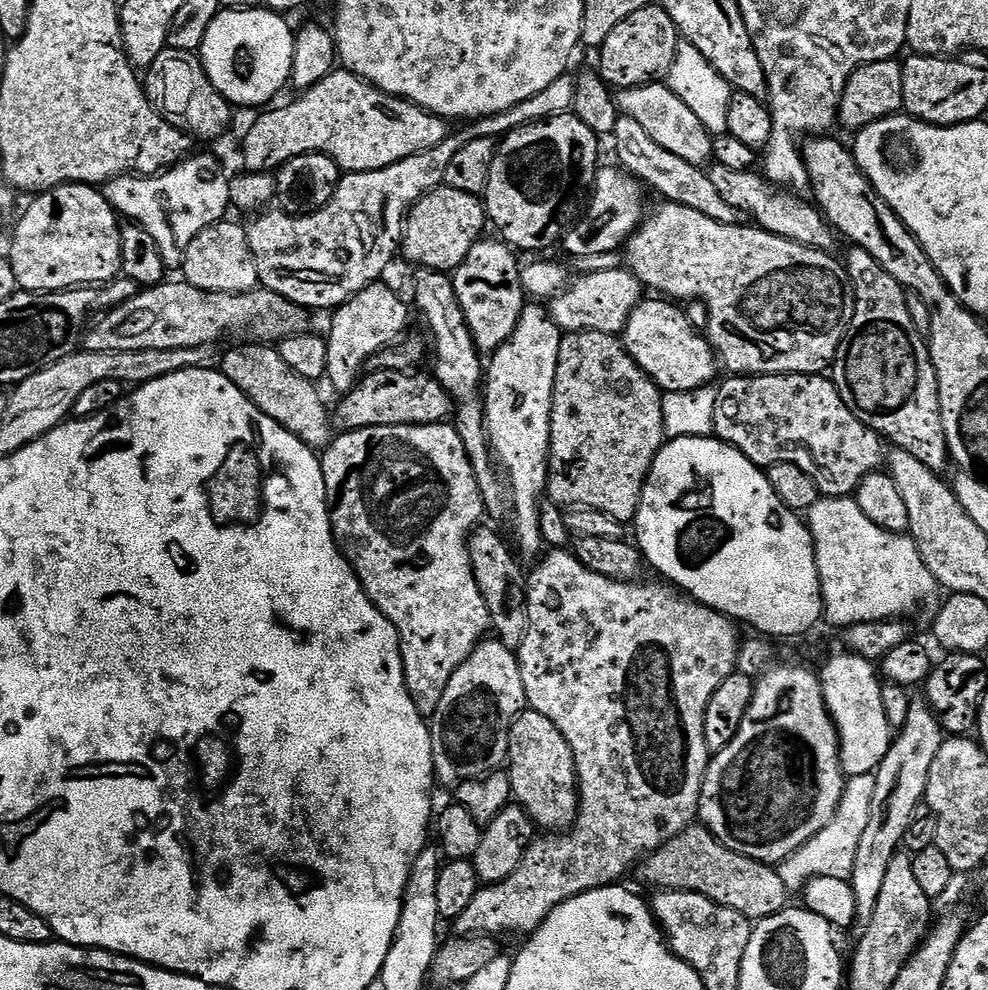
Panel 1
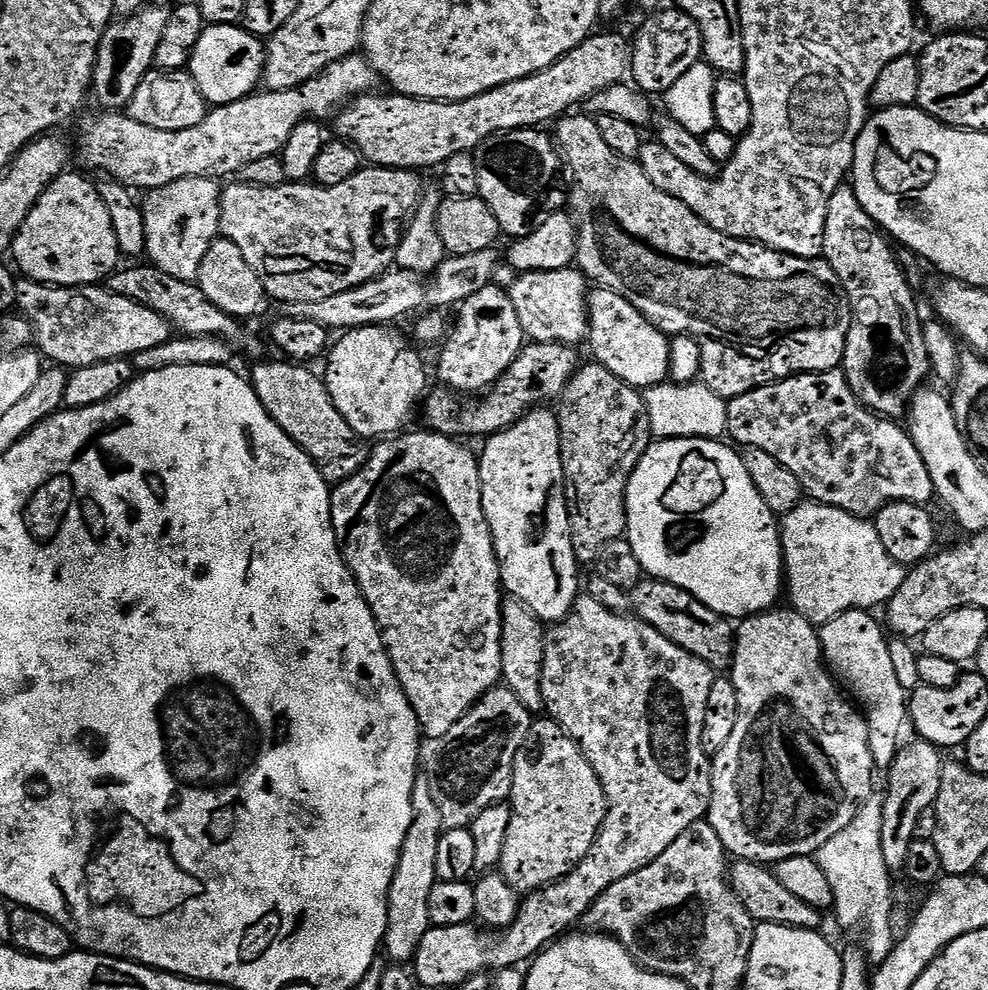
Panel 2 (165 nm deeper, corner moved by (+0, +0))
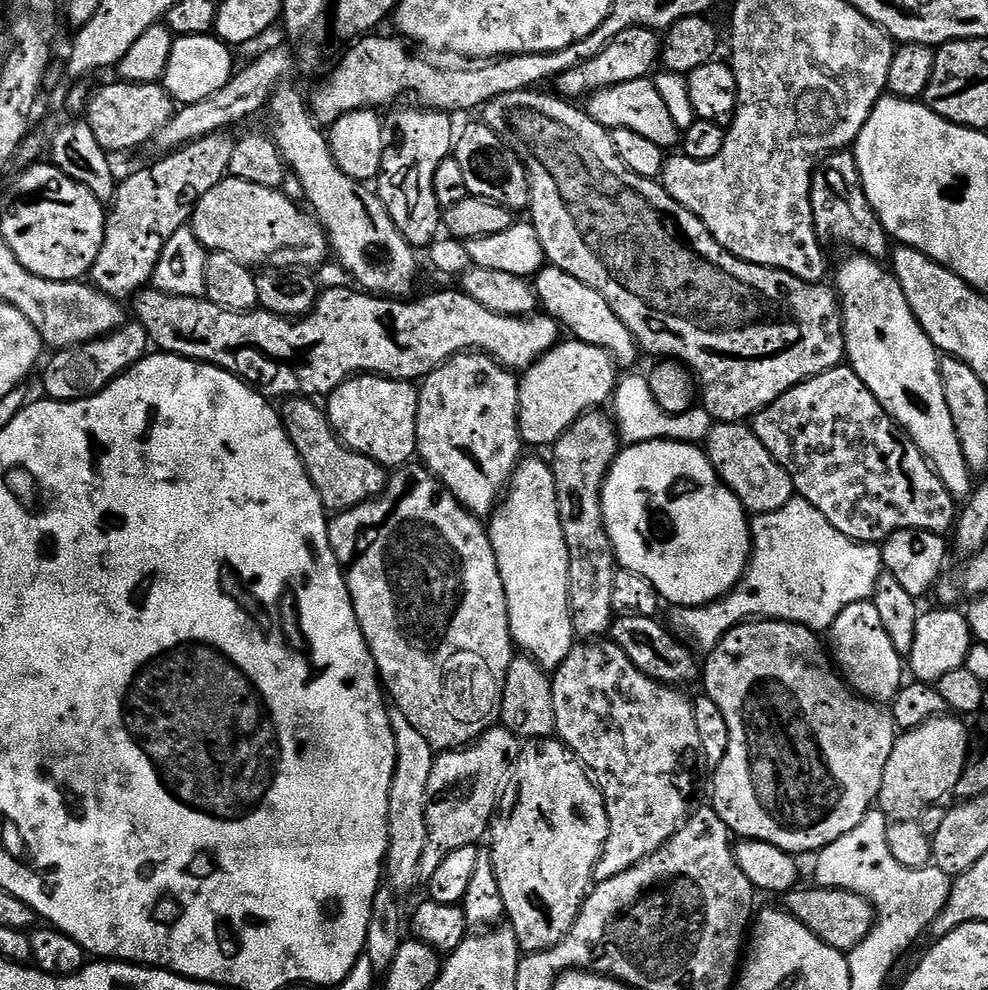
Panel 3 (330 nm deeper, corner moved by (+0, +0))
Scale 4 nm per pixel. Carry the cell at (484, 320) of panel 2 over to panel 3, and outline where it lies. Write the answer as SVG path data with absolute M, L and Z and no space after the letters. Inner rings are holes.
M475 350L471 352L462 352L458 356L451 356L444 364L439 364L432 373L423 377L422 383L419 385L418 391L420 401L418 402L418 418L416 419L416 450L418 453L419 463L423 464L429 472L432 472L438 479L447 486L454 494L454 498L458 498L458 502L469 512L481 518L491 517L495 512L497 504L500 503L507 487L508 482L512 478L512 472L516 465L522 459L522 441L520 439L520 427L518 426L518 390L520 382L515 371L503 368L499 362L493 360L491 356L484 355L483 352Z

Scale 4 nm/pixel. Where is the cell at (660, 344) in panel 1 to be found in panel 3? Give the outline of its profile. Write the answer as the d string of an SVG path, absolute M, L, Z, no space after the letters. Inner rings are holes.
M545 266L536 273L534 287L539 307L553 320L563 325L567 331L569 328L572 331L569 333L575 339L606 350L612 355L617 365L624 366L624 364L635 362L636 352L638 353L635 338L632 337L626 325L620 321L618 314L614 314L610 302L606 302L606 298L598 294L598 290L578 282L574 274L566 274L566 270L558 270L551 266Z

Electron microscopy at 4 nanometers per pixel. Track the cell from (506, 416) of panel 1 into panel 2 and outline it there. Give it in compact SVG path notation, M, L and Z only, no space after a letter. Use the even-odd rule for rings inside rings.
M537 406L528 412L521 420L516 421L508 428L487 437L483 441L484 449L479 449L478 459L480 462L480 489L482 490L482 510L484 520L490 526L490 534L494 542L496 551L496 561L500 567L500 583L503 591L509 597L518 602L522 602L542 621L545 625L558 624L567 618L572 611L572 605L576 602L576 597L582 588L582 576L576 558L576 547L572 545L572 533L568 527L568 503L564 500L564 471L562 470L562 450L560 449L560 421L555 411L551 412L551 407Z

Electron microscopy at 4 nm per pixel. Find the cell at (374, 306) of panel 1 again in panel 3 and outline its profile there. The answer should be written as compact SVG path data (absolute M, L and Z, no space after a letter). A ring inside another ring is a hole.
M361 374L354 376L342 386L338 386L326 400L328 421L339 436L340 441L348 448L353 448L366 458L383 464L389 470L395 470L411 461L417 455L416 419L420 394L415 383L407 380L389 380L387 376Z

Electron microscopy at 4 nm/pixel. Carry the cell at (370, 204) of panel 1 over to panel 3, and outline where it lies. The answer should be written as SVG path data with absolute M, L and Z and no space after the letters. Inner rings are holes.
M228 176L220 180L218 186L214 186L214 190L207 192L197 202L192 212L190 227L198 242L202 242L202 246L208 252L230 254L250 269L316 270L312 268L318 267L327 256L330 256L328 236L315 215L300 207L297 201L286 198L283 191L266 186L254 186L254 182L242 182L238 178Z

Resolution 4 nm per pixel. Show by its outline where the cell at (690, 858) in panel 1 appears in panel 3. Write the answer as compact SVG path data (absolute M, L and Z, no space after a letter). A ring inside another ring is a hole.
M797 886L782 896L783 911L794 917L804 931L821 940L828 948L833 948L837 954L851 952L854 946L858 946L858 942L867 938L876 923L876 914L872 910L872 903L865 896L837 888L804 887Z

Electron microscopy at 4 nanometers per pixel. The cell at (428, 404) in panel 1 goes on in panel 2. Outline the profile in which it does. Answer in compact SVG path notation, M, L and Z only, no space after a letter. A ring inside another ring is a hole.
M525 343L506 374L502 374L502 378L498 378L498 382L479 398L468 399L443 386L433 387L422 404L424 420L428 423L425 425L433 432L453 438L490 437L521 420L533 408L547 405L563 396L565 386L578 367L576 352L575 347L566 344Z

